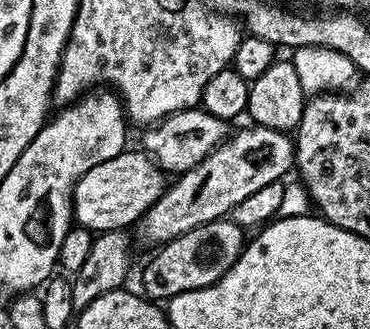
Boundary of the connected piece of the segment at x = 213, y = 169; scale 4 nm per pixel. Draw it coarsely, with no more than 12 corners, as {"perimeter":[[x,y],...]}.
{"perimeter":[[248,125],[135,224],[163,245],[285,178],[287,134]]}

